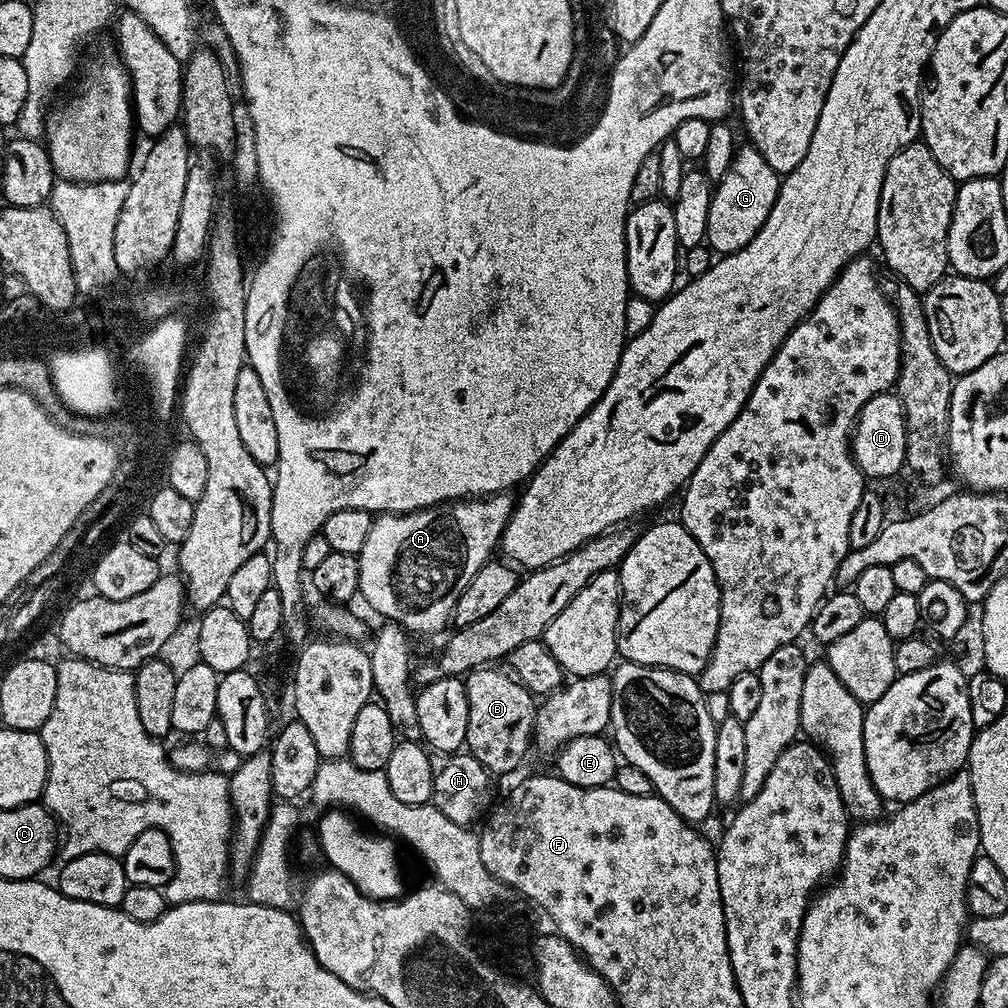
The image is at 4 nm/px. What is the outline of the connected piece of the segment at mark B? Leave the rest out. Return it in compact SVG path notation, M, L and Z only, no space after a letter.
M485 666L473 668L467 673L464 685L466 686L466 702L470 702L470 722L466 722L466 738L464 739L467 751L493 777L504 776L512 772L524 760L524 755L530 748L530 737L534 732L534 713L538 707L538 700L529 692L515 676L507 671L499 672L499 667Z

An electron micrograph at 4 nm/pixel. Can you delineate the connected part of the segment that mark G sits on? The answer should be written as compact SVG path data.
M751 146L737 147L730 170L715 185L712 193L706 237L707 247L712 247L716 254L742 250L742 246L746 246L750 242L750 238L754 238L754 234L758 234L758 230L762 230L762 222L766 222L766 218L770 218L770 210L780 193L781 179L781 173L772 169L770 162L766 162L766 158L762 158L759 150Z

